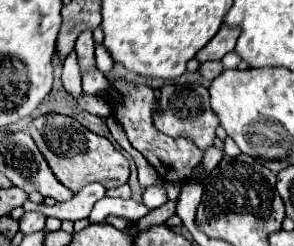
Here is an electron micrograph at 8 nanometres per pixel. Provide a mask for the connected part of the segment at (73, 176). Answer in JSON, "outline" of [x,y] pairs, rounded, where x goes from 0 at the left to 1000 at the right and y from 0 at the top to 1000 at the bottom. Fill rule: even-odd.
{"outline":[[[170,459],[143,467],[95,508],[95,541],[116,565],[122,598],[150,630],[156,663],[170,671],[177,703],[218,760],[231,760],[245,785],[265,785],[299,744],[340,744],[361,768],[408,760],[442,720],[442,679],[429,638],[361,565],[313,533],[299,533],[279,500],[265,500],[245,476]]]}

